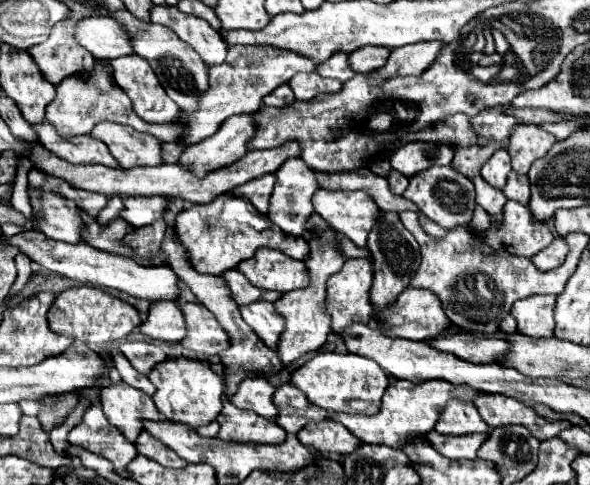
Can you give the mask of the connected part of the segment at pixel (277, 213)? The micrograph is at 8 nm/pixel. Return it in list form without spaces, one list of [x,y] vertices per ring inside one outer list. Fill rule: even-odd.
[[[293,157],[293,159],[285,161],[285,165],[281,165],[281,169],[277,169],[275,177],[277,177],[277,183],[275,183],[275,189],[273,189],[273,195],[269,201],[267,217],[279,229],[283,229],[287,235],[301,237],[305,233],[305,225],[307,225],[309,217],[315,213],[313,203],[311,203],[313,193],[319,189],[315,171],[309,169],[309,165],[305,165],[305,161],[301,161],[301,157]]]

